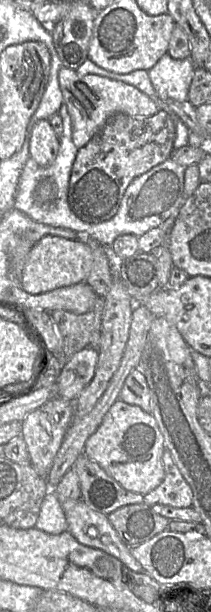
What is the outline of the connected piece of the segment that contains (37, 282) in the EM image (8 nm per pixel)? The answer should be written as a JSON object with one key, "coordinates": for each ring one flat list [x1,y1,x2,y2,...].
{"coordinates":[[45,235,29,252,21,279,21,288,30,294,41,294,53,289,86,282,93,263,89,245,78,239]]}

